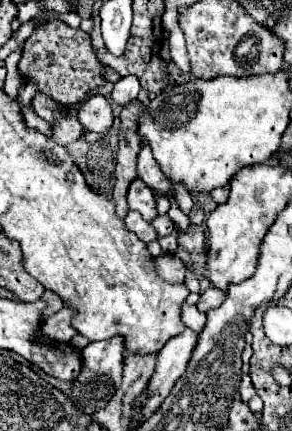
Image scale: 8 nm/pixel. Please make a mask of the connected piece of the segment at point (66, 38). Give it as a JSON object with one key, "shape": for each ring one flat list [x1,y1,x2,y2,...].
{"shape":[[52,19,46,23,46,27,36,27,36,31,26,39,18,71,24,81,34,81,38,85,38,91,65,106,82,103,92,89,104,83,104,77,100,73,102,63,96,59,90,35,82,29,68,27,60,19]]}

